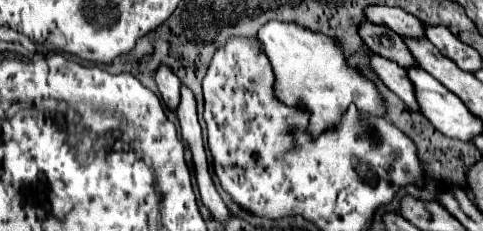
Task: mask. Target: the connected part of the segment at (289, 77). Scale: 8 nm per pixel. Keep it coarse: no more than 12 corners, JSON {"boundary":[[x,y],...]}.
{"boundary":[[282,21],[260,27],[276,95],[302,101],[310,133],[348,105],[384,117],[376,87],[328,35]]}

